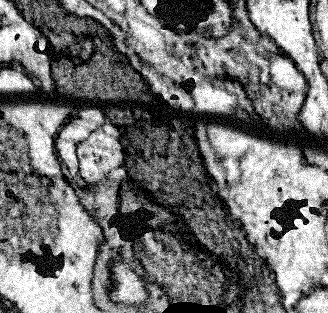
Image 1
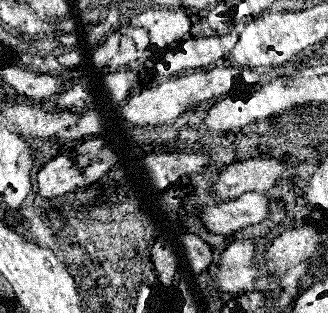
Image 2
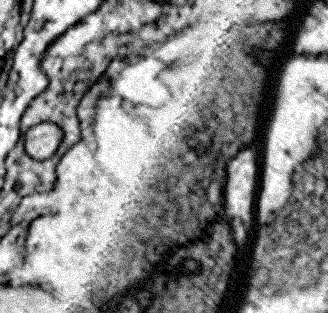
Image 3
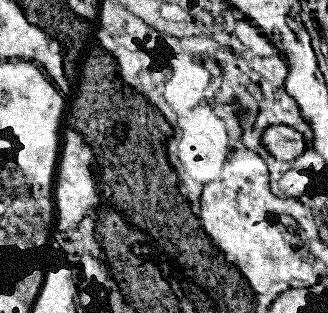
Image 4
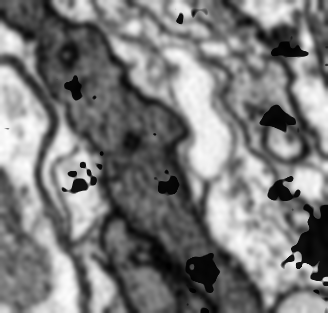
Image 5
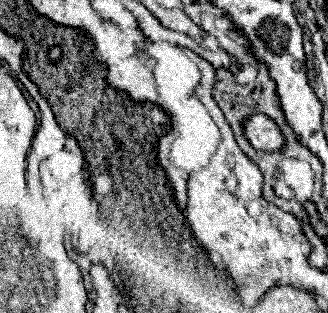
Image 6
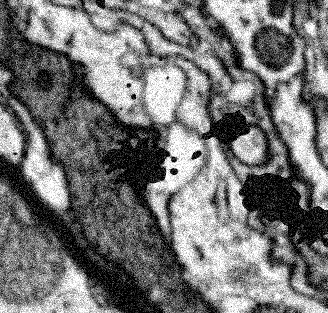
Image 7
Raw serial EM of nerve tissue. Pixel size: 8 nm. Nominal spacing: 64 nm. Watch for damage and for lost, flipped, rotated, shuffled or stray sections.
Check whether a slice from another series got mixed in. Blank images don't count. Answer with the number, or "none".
2

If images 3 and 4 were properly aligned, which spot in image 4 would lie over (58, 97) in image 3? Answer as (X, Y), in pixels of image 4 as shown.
(278, 101)

